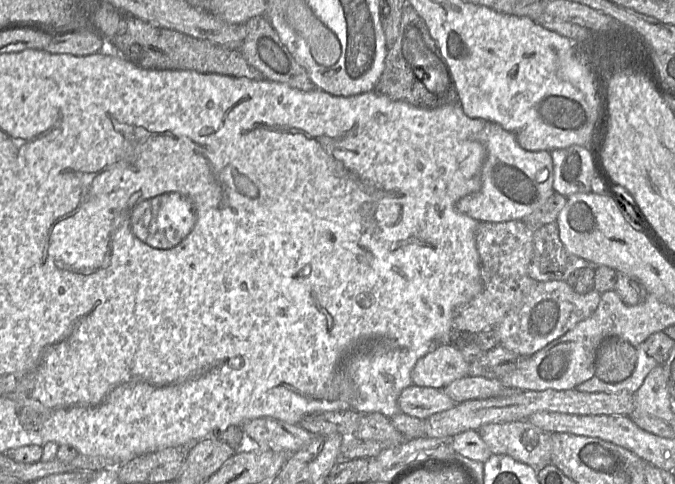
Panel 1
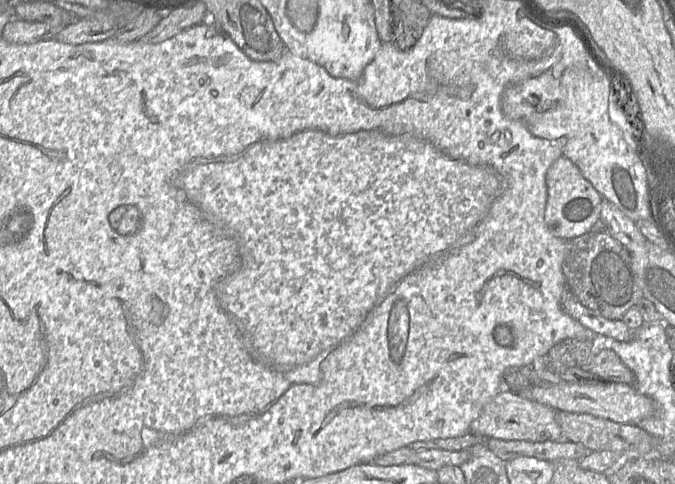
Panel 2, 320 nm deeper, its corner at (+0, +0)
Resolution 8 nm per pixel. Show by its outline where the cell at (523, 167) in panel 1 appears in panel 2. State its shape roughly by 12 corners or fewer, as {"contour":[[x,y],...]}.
{"contour":[[562,155],[547,170],[544,221],[563,240],[590,232],[603,197]]}

